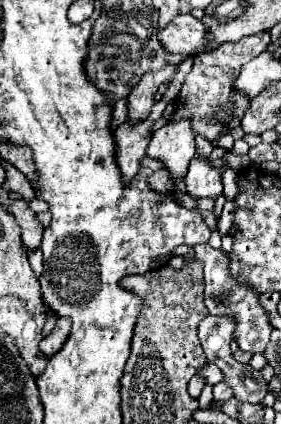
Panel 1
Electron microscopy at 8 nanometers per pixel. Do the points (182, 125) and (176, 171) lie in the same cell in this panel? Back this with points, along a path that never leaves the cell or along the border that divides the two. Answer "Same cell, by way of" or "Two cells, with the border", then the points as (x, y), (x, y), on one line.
Same cell, by way of (184, 148)

